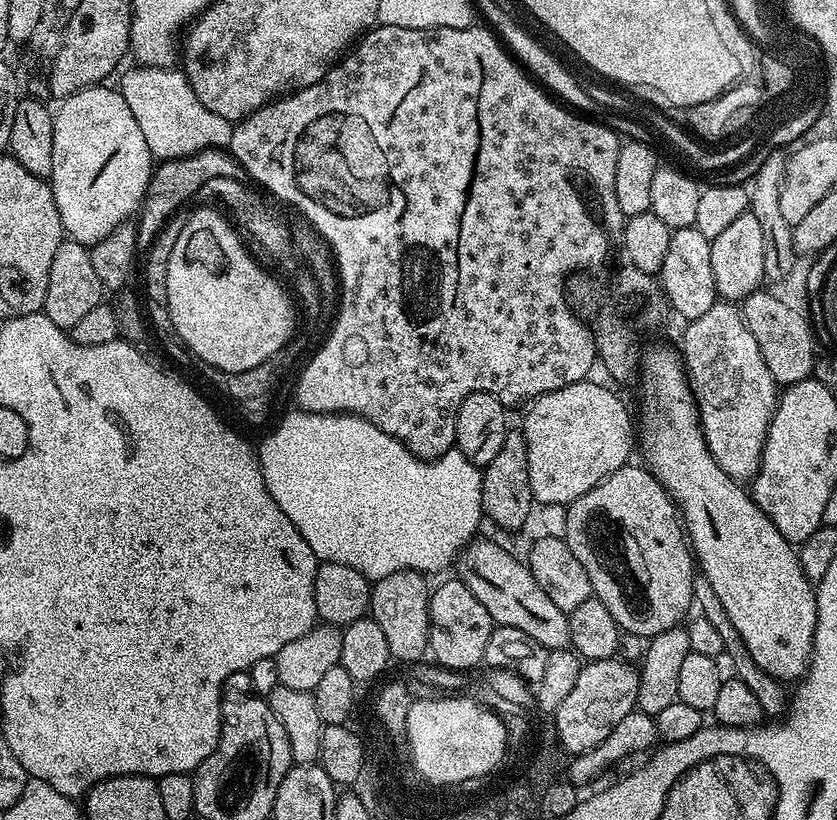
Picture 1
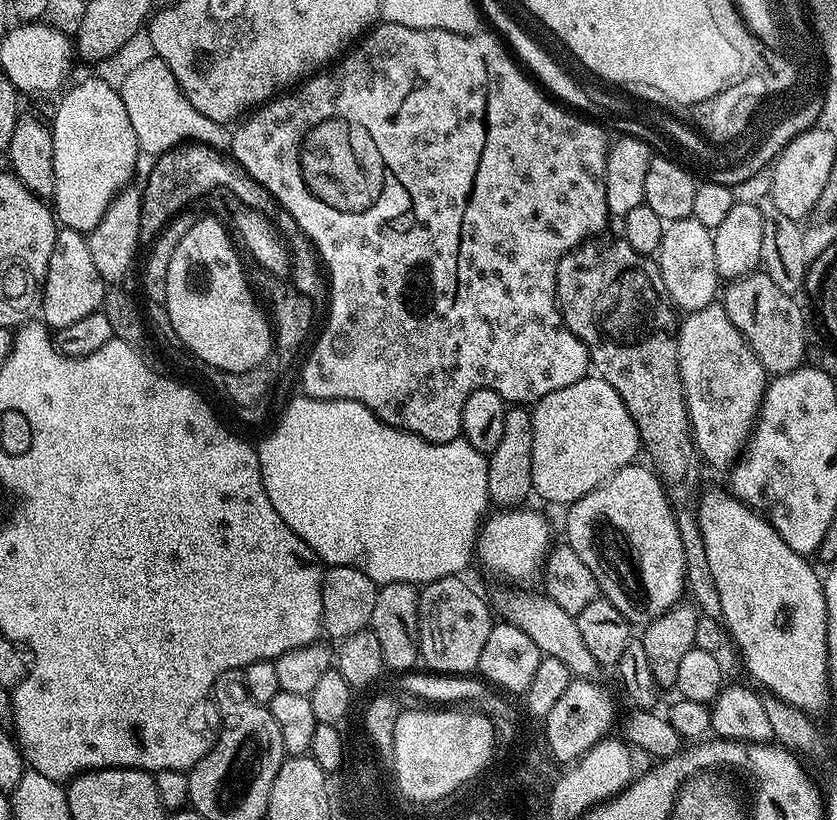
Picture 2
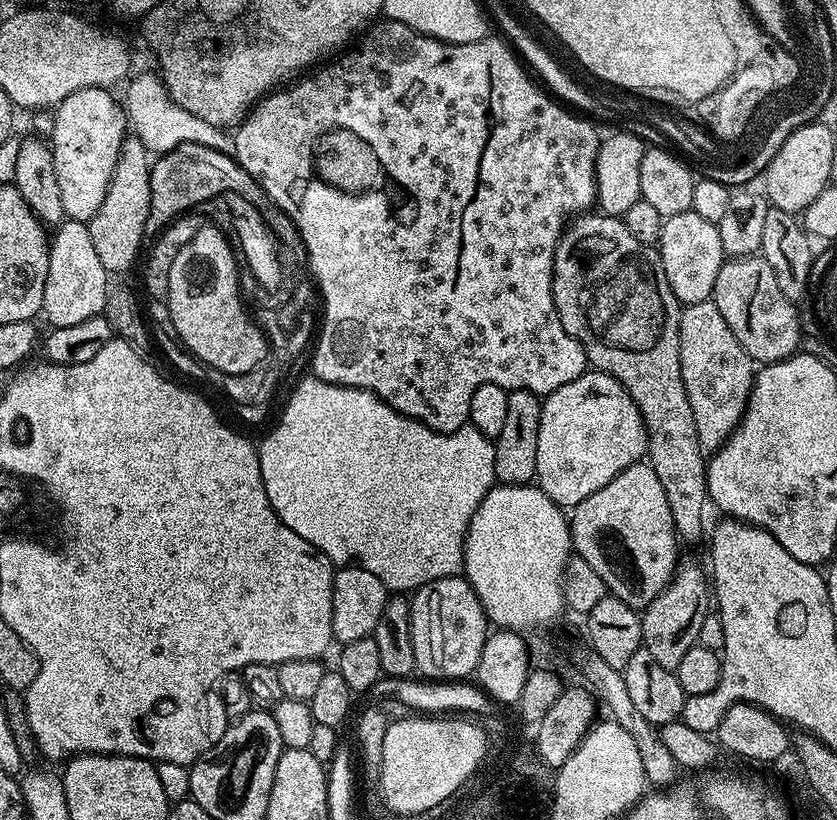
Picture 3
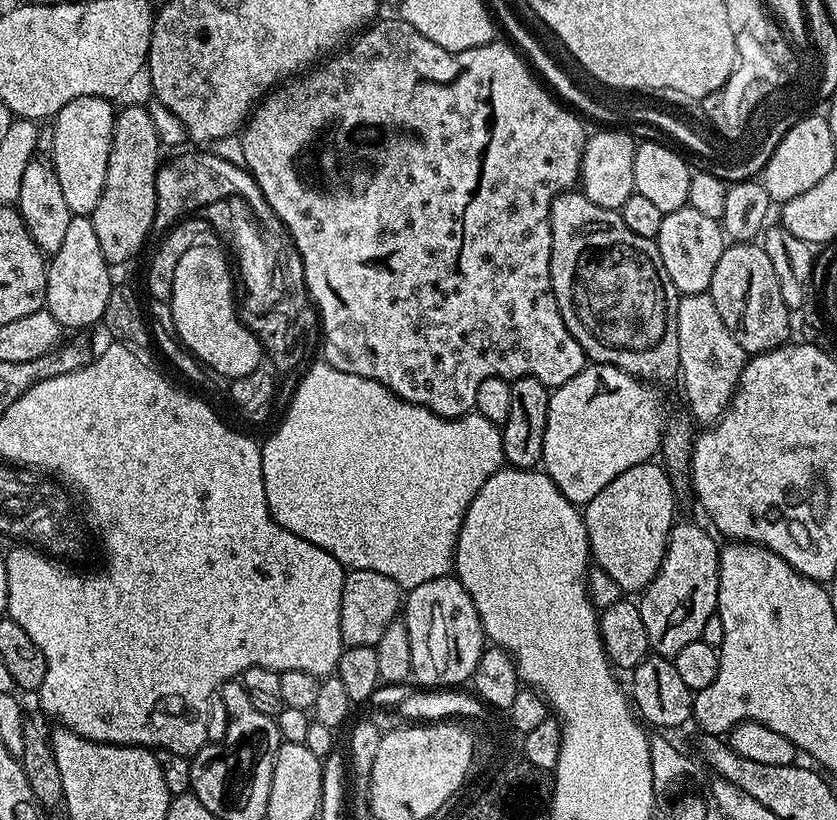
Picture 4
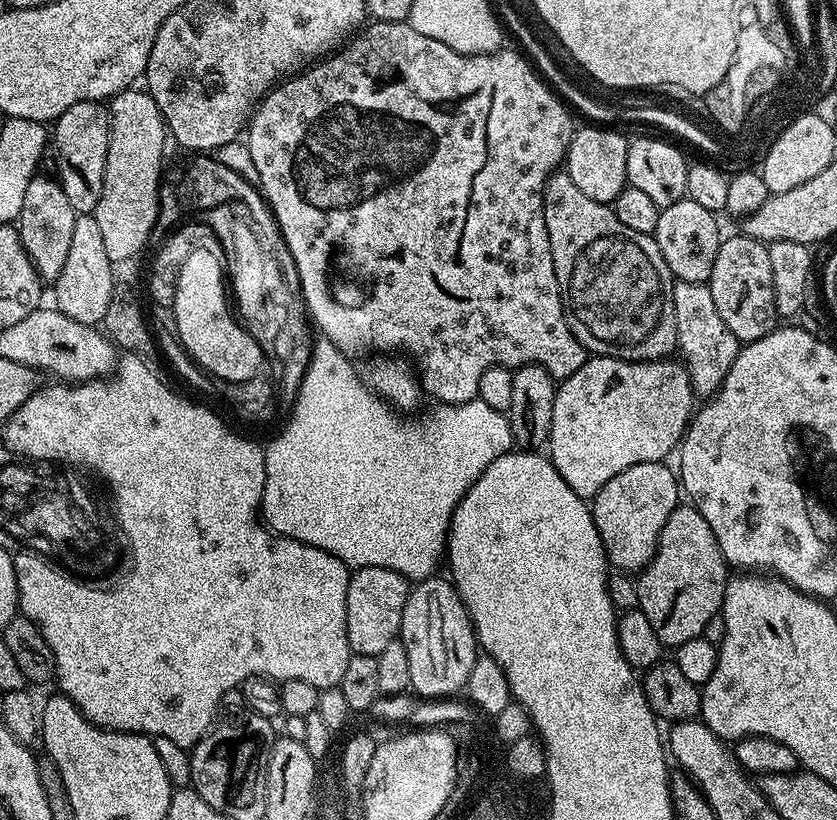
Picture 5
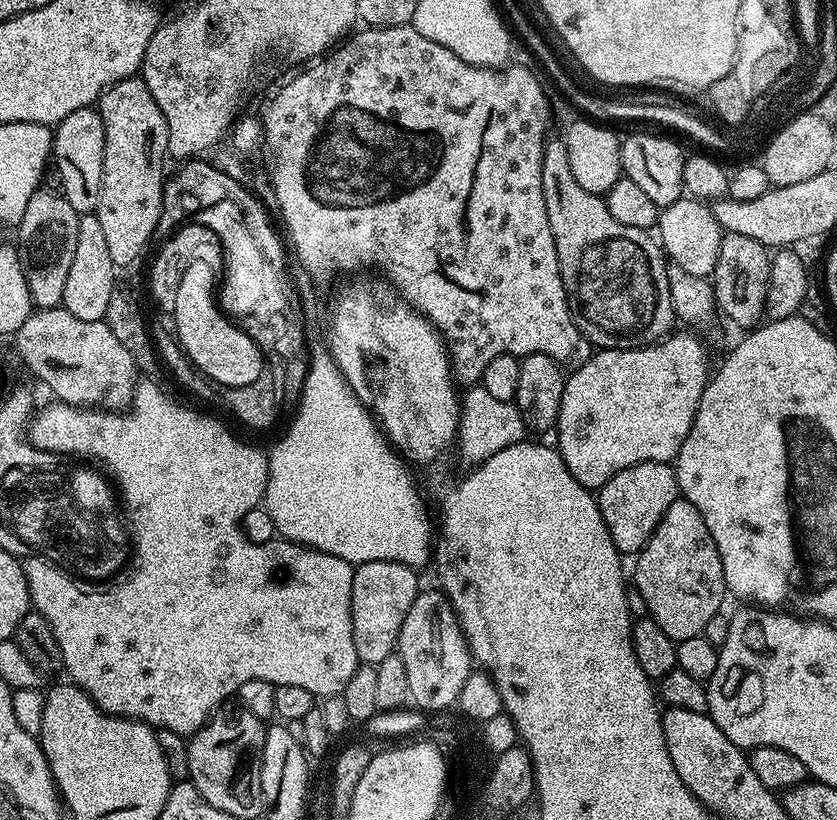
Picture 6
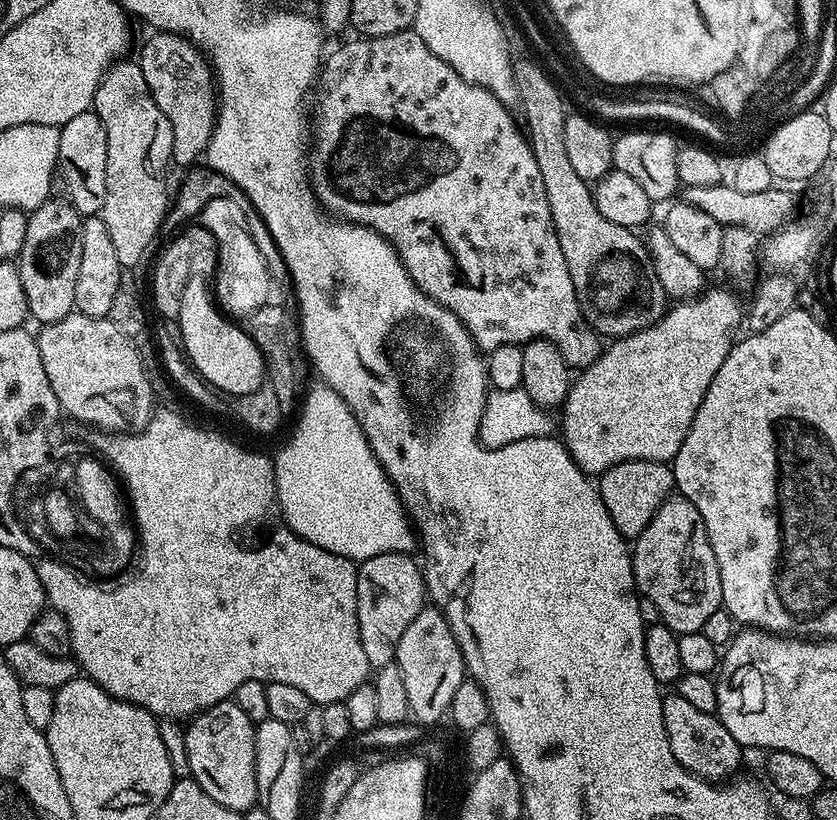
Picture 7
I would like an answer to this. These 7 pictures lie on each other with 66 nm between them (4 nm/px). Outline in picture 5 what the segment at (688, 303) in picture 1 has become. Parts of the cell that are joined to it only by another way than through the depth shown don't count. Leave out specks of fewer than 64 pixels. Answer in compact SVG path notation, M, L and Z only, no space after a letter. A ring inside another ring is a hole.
M687 198L661 208L654 235L658 250L662 250L662 258L666 258L666 266L676 280L703 284L710 278L722 239L716 220L717 213L705 210L703 206L698 206L698 202Z

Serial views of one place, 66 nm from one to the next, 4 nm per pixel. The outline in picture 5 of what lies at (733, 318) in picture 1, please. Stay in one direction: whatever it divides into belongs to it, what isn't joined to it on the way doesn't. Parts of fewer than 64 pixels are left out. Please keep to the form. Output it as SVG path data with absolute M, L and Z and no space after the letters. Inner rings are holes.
M676 280L673 283L674 290L674 318L678 326L676 343L679 355L688 369L692 379L692 391L697 397L711 397L722 386L730 366L734 366L734 358L738 358L741 343L730 334L726 322L718 315L714 307L714 297L710 295L707 283L686 282Z

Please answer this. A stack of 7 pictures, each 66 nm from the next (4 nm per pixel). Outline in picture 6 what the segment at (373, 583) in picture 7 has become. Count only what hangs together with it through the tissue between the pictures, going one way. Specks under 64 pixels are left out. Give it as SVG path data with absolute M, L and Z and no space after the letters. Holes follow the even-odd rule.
M366 562L355 565L352 569L352 625L354 626L354 650L358 650L361 664L377 666L384 658L397 651L400 642L402 622L406 622L406 614L414 598L422 591L422 584L417 569L406 566L402 562Z

